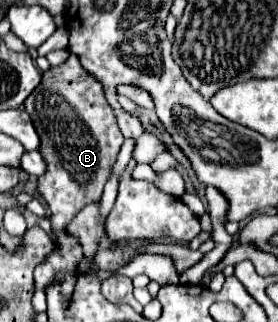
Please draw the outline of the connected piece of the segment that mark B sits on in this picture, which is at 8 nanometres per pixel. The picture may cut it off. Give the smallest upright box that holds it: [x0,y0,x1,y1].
[24,55,124,289]

